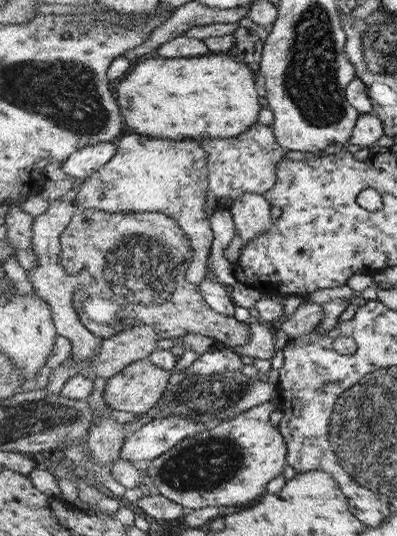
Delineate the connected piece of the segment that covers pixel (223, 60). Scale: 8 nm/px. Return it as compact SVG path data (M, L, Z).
M235 55L181 57L181 59L148 58L119 86L120 106L128 126L141 135L185 139L229 139L239 136L259 115L259 93L253 71L237 63Z

